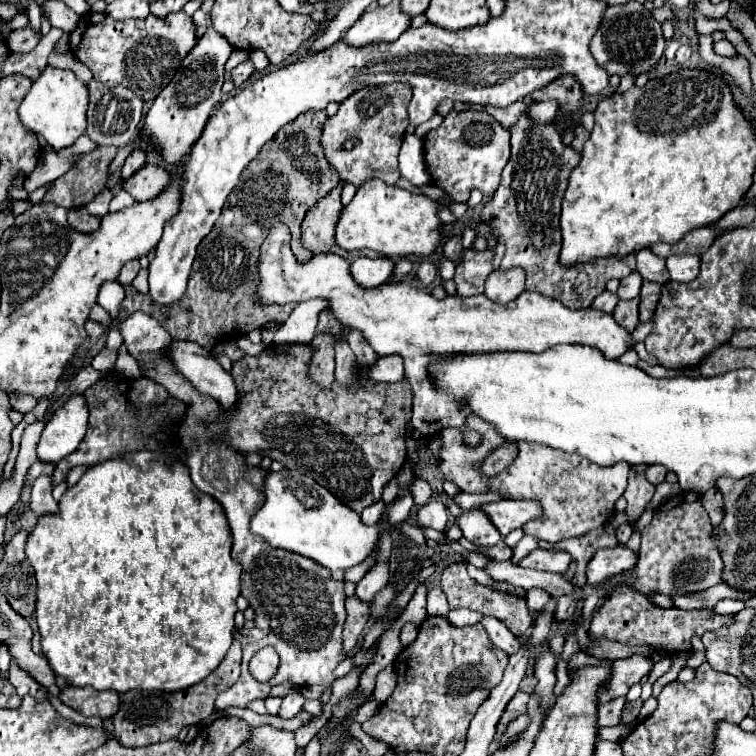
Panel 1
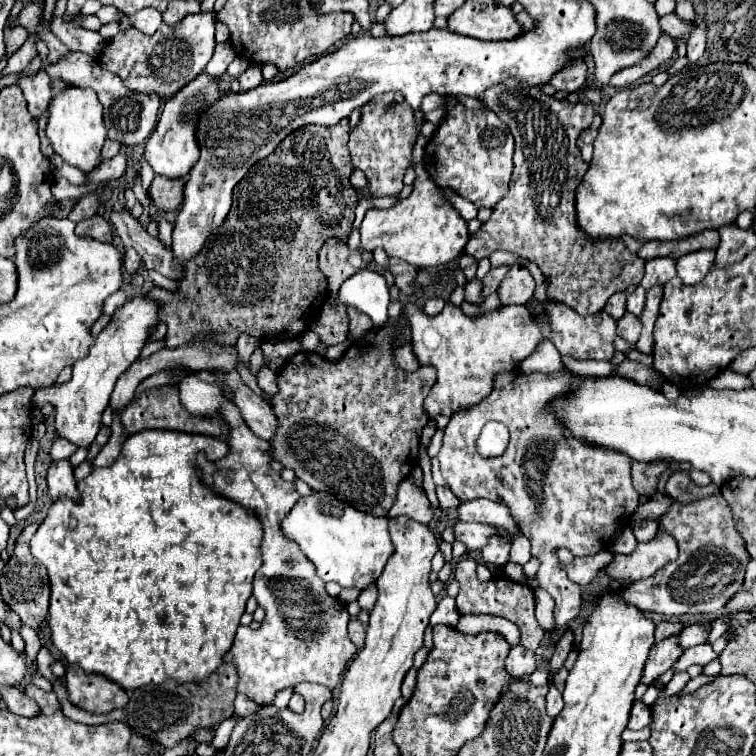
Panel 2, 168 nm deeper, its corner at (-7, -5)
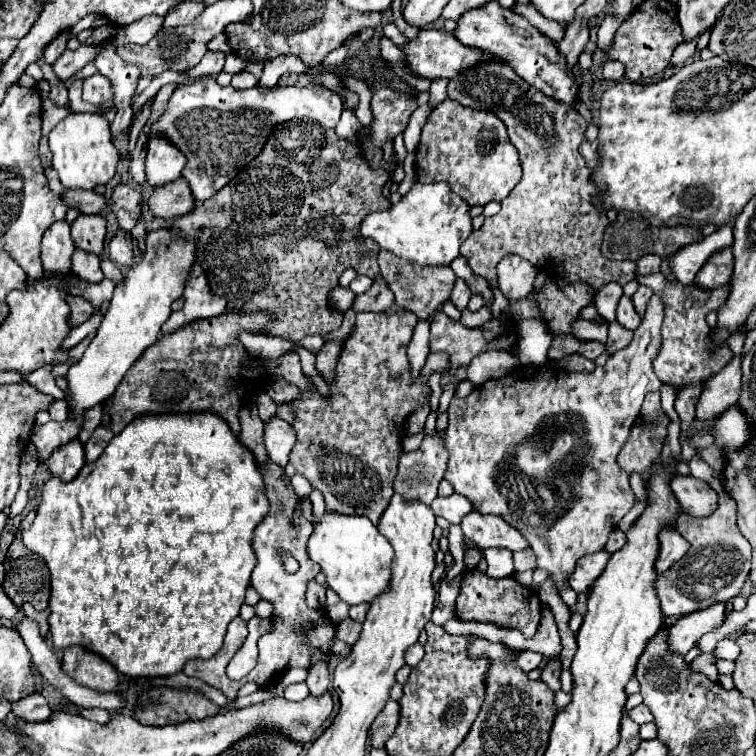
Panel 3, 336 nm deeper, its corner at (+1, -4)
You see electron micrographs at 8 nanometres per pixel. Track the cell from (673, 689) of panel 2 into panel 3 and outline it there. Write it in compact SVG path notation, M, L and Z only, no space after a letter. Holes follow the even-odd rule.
M708 651L708 653L702 653L698 655L692 663L690 663L690 669L692 671L698 671L698 673L704 673L710 681L718 683L718 669L716 669L716 657L714 657L714 651Z

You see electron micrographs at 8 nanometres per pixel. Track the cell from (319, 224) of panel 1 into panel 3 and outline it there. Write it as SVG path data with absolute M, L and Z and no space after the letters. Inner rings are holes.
M336 287L330 295L330 303L338 311L348 311L352 307L354 299L356 299L356 293L352 293L350 289L344 289L344 287Z

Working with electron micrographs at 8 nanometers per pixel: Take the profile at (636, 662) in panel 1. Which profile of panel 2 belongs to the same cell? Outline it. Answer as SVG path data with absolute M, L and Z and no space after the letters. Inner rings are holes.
M676 636L654 644L652 652L648 656L648 662L644 666L644 672L642 672L642 684L652 684L658 676L662 676L666 670L670 670L670 666L674 664L674 660L680 654L682 654L682 650L678 648Z

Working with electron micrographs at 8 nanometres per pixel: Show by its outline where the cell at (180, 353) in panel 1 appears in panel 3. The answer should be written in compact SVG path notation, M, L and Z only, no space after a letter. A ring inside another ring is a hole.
M274 417L270 423L264 425L264 443L268 449L268 457L276 465L286 467L288 455L296 443L296 431L286 421Z

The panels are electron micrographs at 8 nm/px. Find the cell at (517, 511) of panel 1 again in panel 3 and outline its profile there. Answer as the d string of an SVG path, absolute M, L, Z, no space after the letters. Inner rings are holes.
M454 493L450 497L436 497L432 501L432 511L436 517L444 517L448 523L460 523L462 517L474 509L466 497Z

